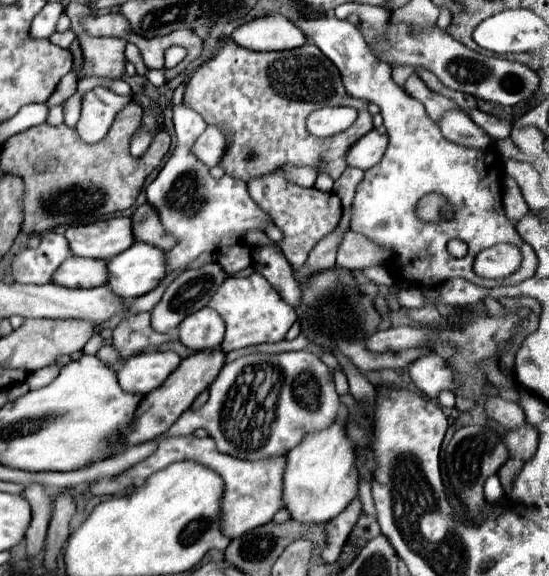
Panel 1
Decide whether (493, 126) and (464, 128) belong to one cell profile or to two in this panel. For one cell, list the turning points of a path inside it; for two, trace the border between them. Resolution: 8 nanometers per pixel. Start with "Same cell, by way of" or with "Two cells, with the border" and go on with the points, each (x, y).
Two cells, with the border (467, 112), (469, 118), (480, 126), (495, 142)

